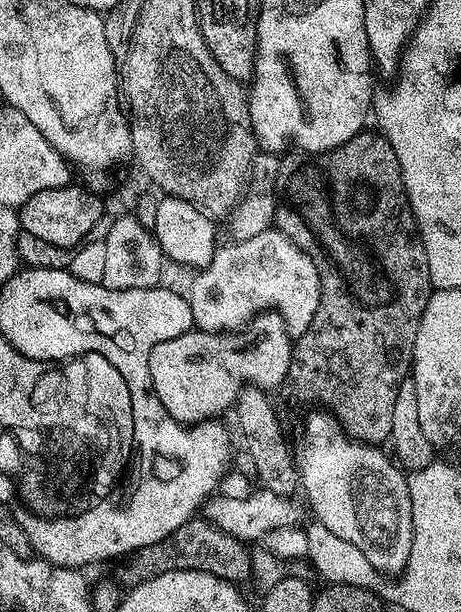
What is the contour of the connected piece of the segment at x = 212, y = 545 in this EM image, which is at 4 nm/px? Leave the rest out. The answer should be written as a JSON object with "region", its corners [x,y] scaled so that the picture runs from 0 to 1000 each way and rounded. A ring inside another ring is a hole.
{"region":[[[423,845],[390,858],[364,877],[338,884],[330,891],[312,891],[282,902],[262,917],[249,918],[245,951],[267,962],[280,962],[321,949],[330,943],[347,943],[347,936],[367,933],[440,933],[492,951],[525,956],[542,940],[542,900],[531,886],[497,874],[445,845]]]}

